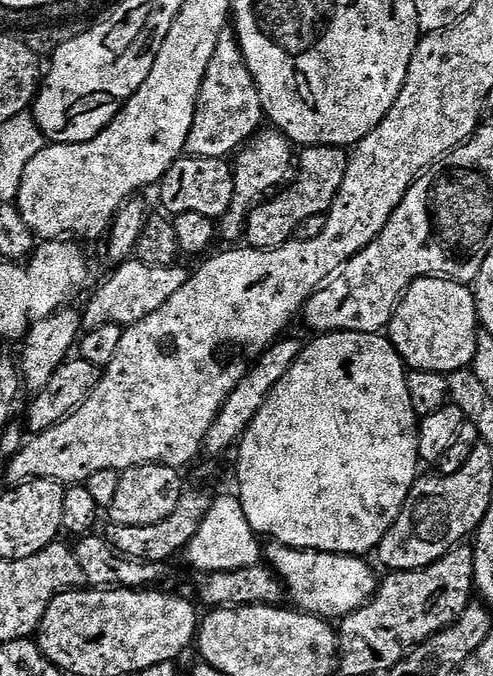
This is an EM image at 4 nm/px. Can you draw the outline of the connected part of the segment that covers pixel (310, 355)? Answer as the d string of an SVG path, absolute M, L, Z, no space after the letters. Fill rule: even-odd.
M329 330L325 331L323 334L317 335L317 340L313 344L305 343L301 350L300 357L287 365L288 373L285 371L280 377L278 386L274 386L274 390L266 398L266 402L262 406L262 410L257 414L255 423L252 424L256 432L256 447L258 451L262 454L262 462L266 462L266 467L268 472L272 473L272 476L275 477L275 481L280 480L286 486L296 486L297 489L304 490L304 488L316 488L321 484L324 488L332 488L334 486L338 488L348 488L353 484L356 487L356 490L370 490L371 495L380 496L384 500L384 504L392 504L392 500L396 500L396 504L404 504L406 498L410 494L412 489L412 483L415 482L418 478L418 471L416 472L416 467L419 466L420 460L422 461L422 436L418 431L418 417L413 408L412 404L412 388L410 387L410 379L404 373L404 360L402 357L396 353L396 348L387 340L384 336L371 336L368 332L338 332L339 330Z

